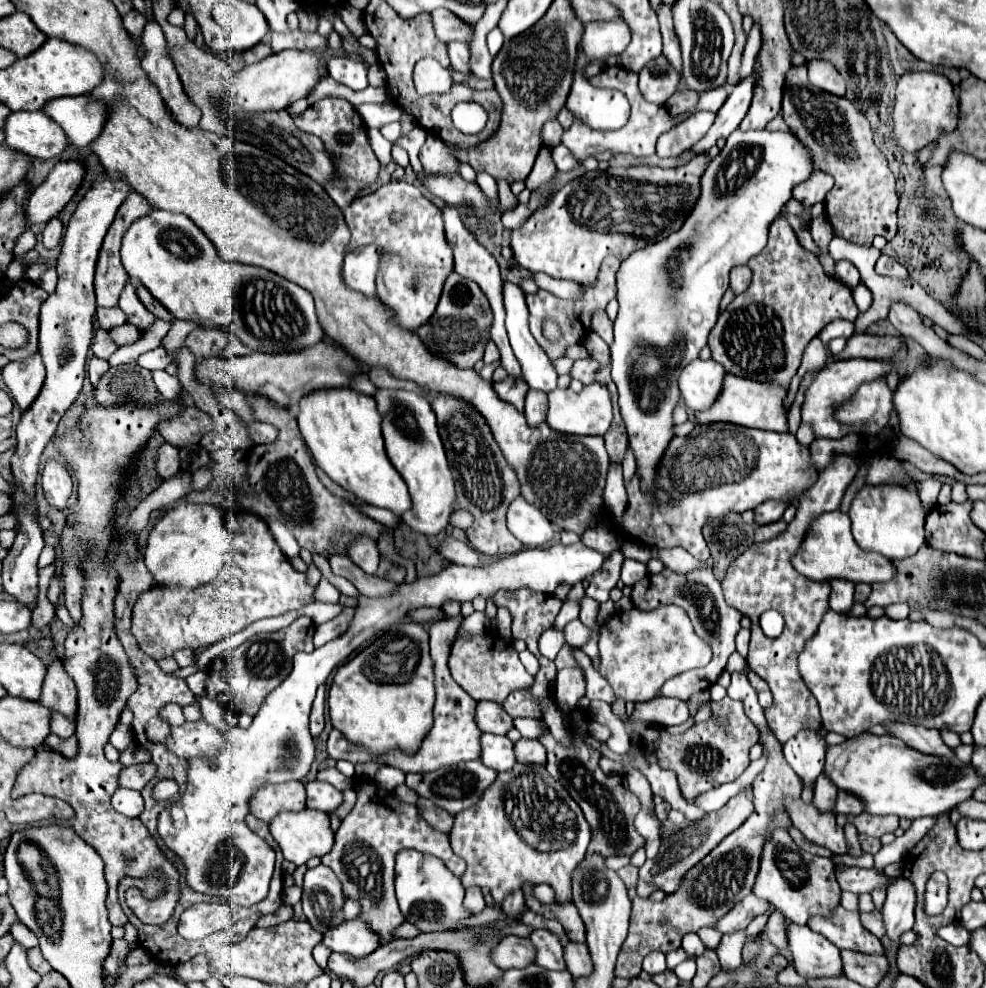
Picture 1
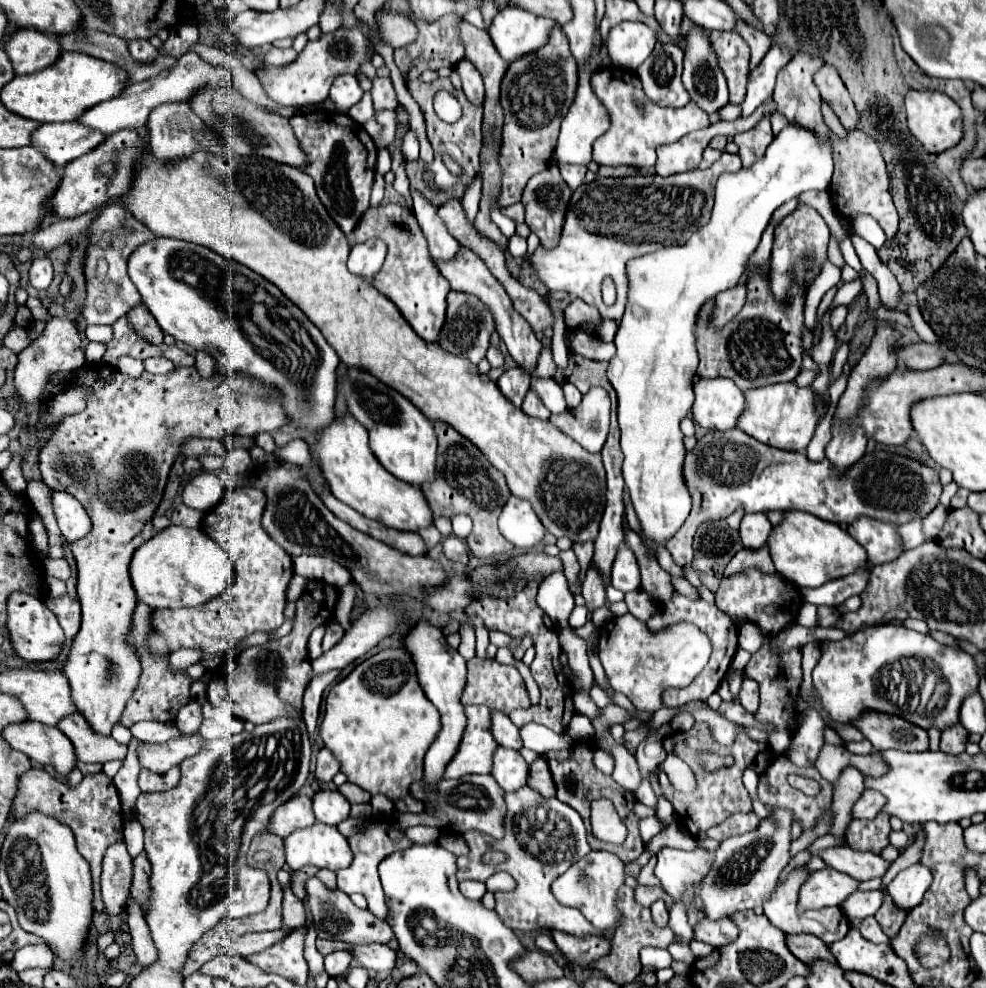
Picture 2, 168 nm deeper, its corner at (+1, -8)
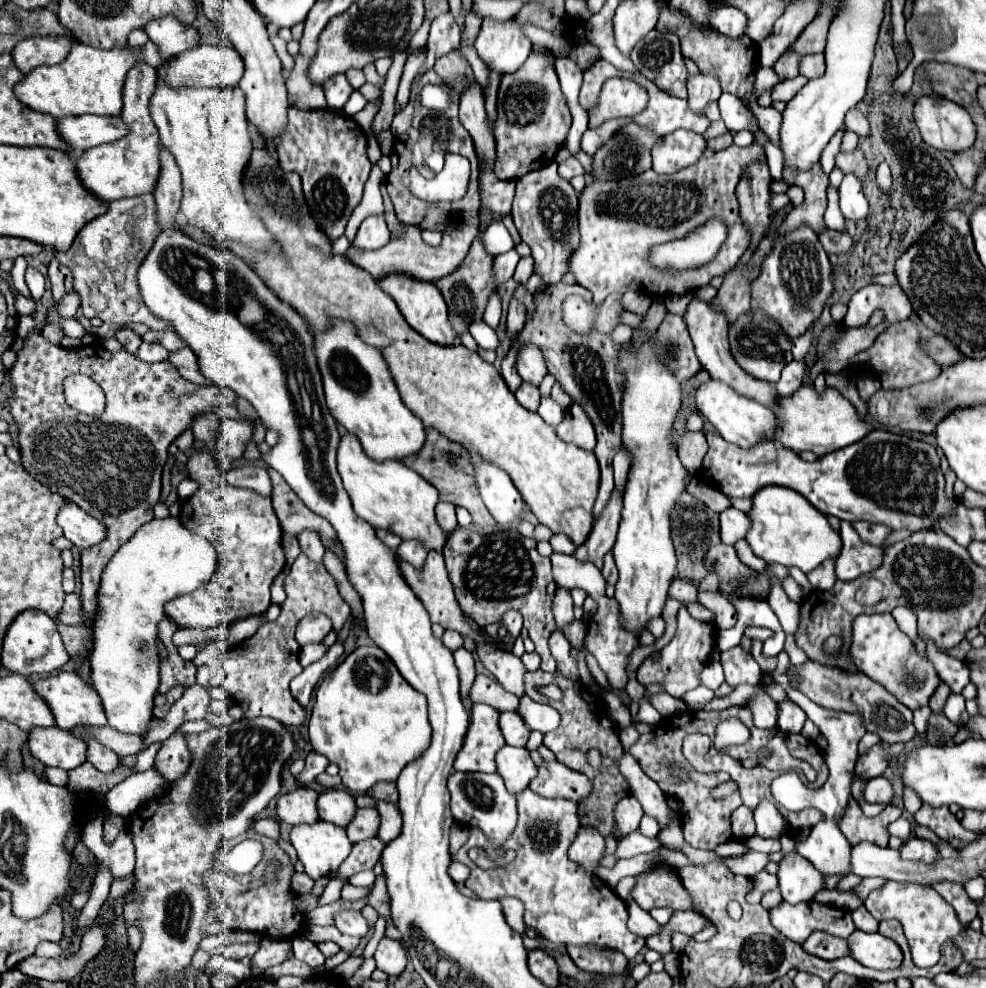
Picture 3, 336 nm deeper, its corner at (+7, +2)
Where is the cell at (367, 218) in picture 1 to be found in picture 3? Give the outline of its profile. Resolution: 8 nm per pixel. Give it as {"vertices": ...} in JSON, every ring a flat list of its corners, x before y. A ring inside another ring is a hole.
{"vertices":[[388,275,388,277,380,279,380,287,384,293,388,293,394,299,394,303,398,305,406,323,414,331,418,331,422,337,426,337,428,341,432,341,436,345,454,345,456,343,458,335,448,321,448,307,444,303,442,293,438,291,438,287,434,283,418,281,418,279,406,277,406,275]]}

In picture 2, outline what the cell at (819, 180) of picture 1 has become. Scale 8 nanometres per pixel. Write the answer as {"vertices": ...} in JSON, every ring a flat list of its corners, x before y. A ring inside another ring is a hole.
{"vertices":[[798,203,798,207,784,217,784,221,774,229,774,249,772,249,772,273,770,285,776,299,786,297,786,289,790,281,796,277,802,285,810,285,810,281,820,273,820,265,826,259,826,247,830,239,830,229,822,215,806,203]]}

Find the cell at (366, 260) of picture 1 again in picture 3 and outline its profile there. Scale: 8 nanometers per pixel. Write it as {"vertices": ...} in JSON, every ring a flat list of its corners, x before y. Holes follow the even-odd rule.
{"vertices":[[368,215,356,235,356,241,352,243,354,247,360,249,380,249,390,241,390,231,386,227,384,215]]}

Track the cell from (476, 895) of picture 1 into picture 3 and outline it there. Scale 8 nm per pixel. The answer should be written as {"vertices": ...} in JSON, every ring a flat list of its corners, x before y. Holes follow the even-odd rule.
{"vertices":[[452,861,450,863,450,867,448,867,448,875,456,881,456,883,464,883,466,879,468,879,468,875,470,875,470,869,466,867,466,865,462,865,462,863,458,863,458,861]]}

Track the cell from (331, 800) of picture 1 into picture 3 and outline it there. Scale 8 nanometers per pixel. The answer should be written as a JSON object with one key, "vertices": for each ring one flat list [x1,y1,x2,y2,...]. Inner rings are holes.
{"vertices":[[326,789,318,799,318,813,322,821,346,827,356,815,356,801,346,789]]}

